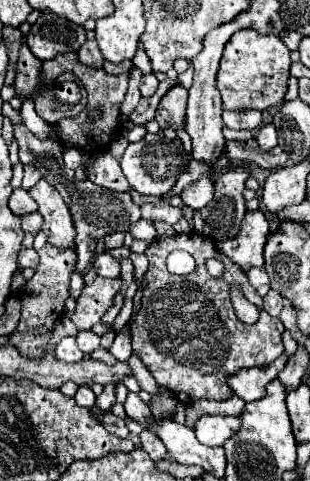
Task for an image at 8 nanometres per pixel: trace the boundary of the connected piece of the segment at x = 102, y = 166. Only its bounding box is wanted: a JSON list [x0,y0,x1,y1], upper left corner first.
[87,152,129,192]

